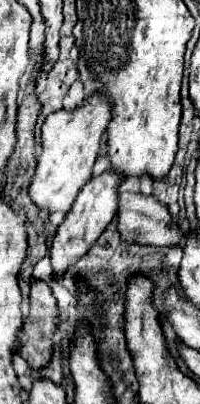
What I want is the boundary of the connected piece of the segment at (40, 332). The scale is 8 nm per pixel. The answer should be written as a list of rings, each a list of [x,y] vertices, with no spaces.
[[[31,281],[31,301],[29,315],[23,325],[23,333],[27,341],[19,345],[19,355],[33,369],[43,369],[53,351],[53,333],[55,333],[55,315],[57,315],[57,299],[51,293],[51,287],[41,281]]]

